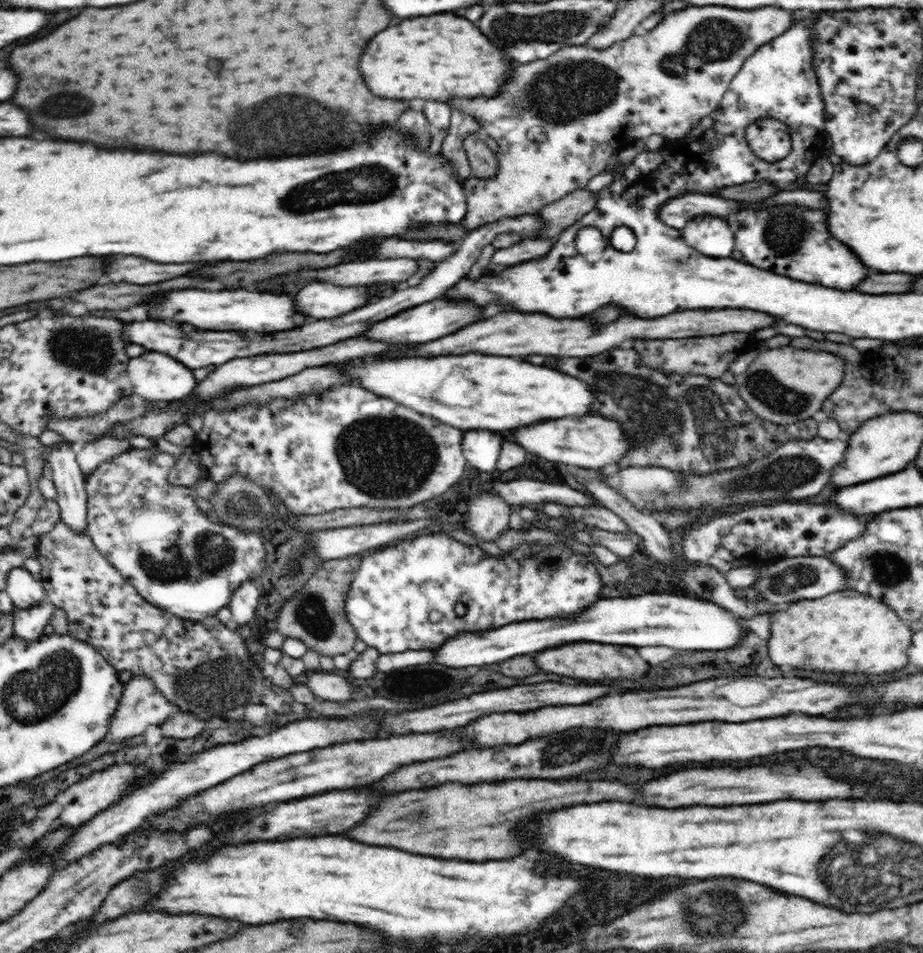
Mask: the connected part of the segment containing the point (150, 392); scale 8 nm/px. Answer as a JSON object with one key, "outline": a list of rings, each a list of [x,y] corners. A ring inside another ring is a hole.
{"outline":[[[148,351],[142,356],[131,358],[127,368],[128,378],[136,395],[158,403],[160,401],[171,402],[186,398],[196,388],[196,377],[190,368],[180,364],[178,360],[160,354],[160,352]]]}

